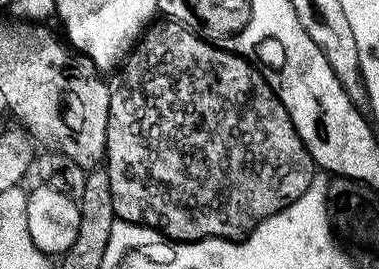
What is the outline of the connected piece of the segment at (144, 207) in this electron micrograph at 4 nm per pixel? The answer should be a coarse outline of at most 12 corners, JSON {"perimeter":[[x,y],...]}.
{"perimeter":[[152,21],[108,85],[118,221],[240,240],[317,175],[243,62]]}

